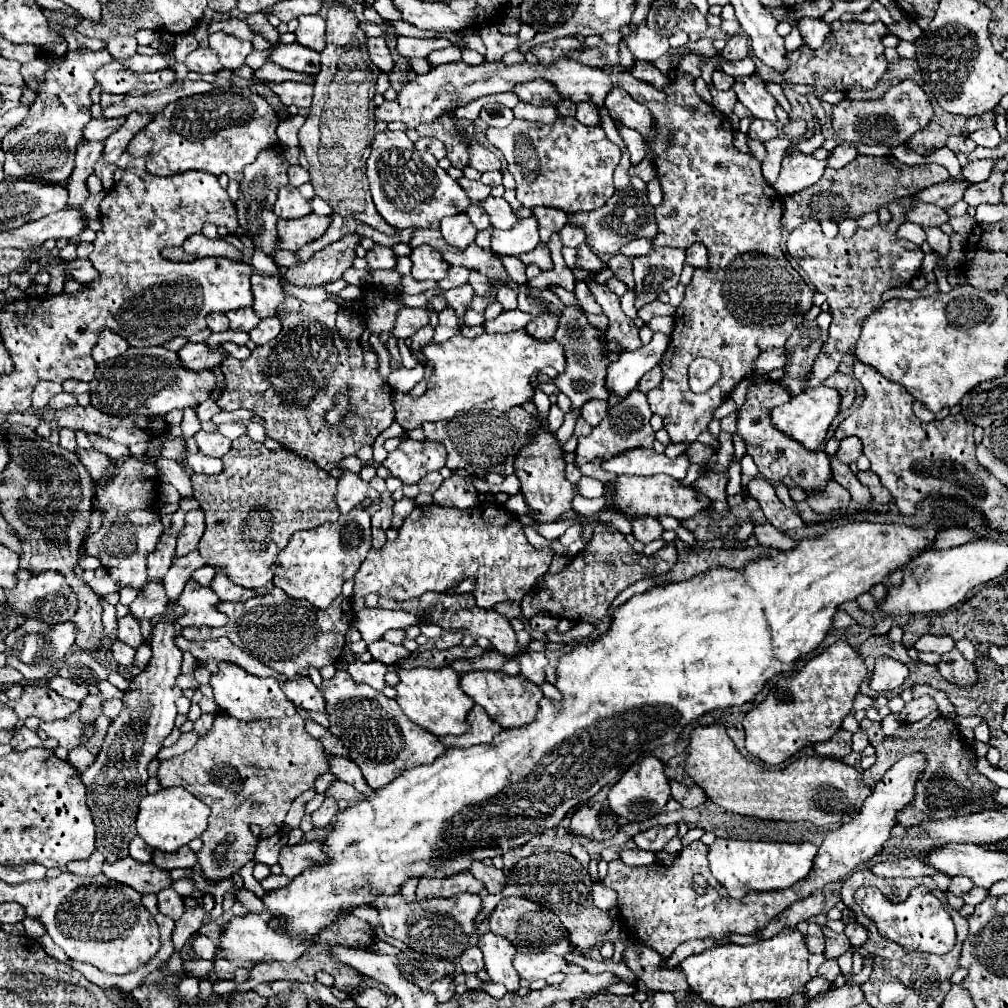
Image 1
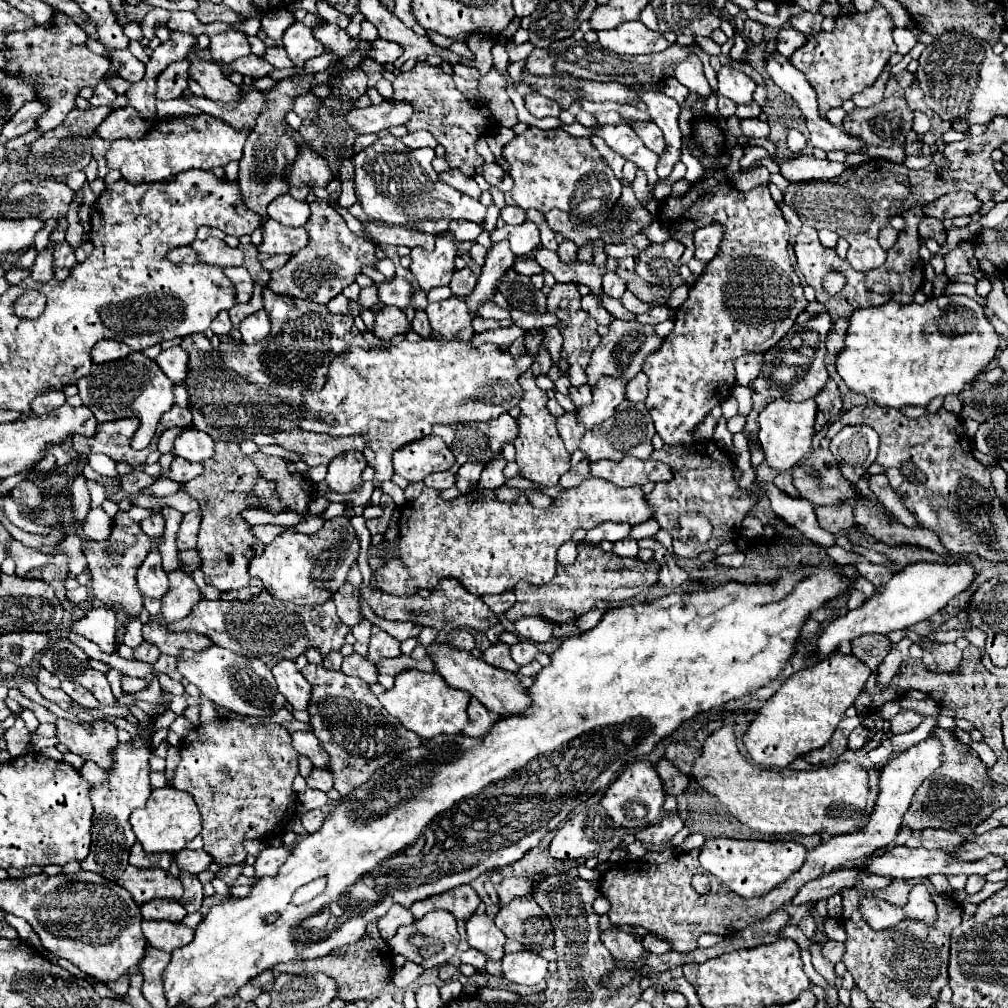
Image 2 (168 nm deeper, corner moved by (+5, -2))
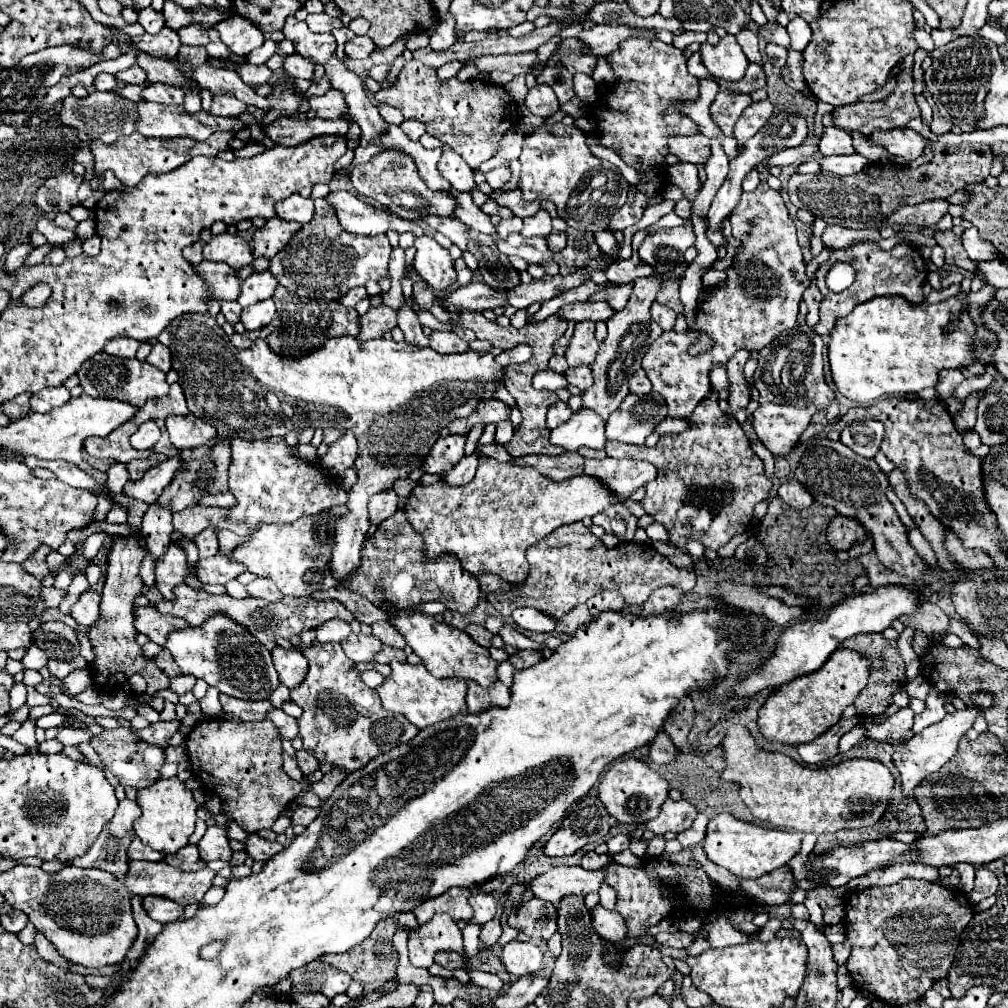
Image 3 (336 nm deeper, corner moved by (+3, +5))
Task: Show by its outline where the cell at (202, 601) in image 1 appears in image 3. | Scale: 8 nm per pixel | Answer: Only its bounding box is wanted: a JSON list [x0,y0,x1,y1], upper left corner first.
[155,544,187,600]

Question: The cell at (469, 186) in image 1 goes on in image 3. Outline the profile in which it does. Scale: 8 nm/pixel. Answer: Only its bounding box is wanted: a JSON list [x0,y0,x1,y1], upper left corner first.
[437,148,477,192]

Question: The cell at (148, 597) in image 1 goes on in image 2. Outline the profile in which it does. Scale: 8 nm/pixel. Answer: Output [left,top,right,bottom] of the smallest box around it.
[137,549,169,599]

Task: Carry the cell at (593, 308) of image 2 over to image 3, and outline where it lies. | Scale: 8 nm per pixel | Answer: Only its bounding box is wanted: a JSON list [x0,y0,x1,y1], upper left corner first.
[589,284,631,312]

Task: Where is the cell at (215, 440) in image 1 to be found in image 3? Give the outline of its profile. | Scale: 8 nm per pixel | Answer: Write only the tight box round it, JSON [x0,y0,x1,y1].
[165,414,217,452]

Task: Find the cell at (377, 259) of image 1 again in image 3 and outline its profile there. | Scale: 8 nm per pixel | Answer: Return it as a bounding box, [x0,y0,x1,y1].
[397,300,429,346]

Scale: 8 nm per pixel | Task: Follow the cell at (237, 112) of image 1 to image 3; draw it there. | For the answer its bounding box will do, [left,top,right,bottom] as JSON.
[91,134,233,188]

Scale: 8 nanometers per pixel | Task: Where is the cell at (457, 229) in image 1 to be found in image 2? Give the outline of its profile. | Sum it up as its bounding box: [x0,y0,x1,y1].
[411,233,457,291]

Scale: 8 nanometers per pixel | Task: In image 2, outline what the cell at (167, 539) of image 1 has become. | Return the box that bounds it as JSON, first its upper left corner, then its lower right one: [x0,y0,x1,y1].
[139,511,165,547]

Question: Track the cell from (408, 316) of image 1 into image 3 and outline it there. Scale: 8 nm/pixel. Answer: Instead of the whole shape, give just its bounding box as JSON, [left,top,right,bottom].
[359,304,397,340]

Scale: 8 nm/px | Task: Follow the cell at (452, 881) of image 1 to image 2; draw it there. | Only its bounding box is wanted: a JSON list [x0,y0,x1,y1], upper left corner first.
[411,885,479,921]

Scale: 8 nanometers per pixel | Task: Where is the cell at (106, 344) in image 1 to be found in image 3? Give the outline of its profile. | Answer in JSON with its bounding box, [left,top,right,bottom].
[103,338,139,358]

